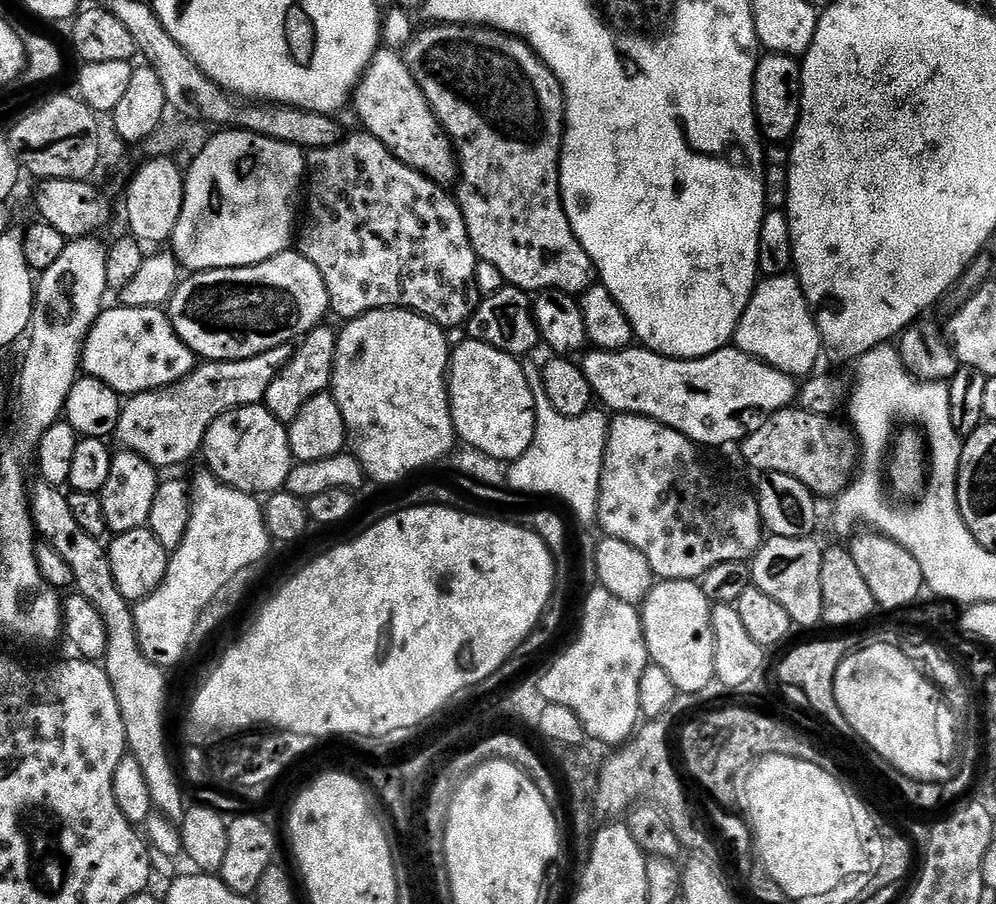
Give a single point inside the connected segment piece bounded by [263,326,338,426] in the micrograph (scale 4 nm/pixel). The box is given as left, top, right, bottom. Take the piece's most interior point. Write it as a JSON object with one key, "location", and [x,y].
{"location":[309,374]}

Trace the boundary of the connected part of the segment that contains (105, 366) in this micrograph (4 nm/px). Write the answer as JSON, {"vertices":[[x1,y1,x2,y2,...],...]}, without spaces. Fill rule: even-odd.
{"vertices":[[105,307,84,339,83,371,101,380,124,398,137,396,140,392,159,392,161,388,171,388,189,379,198,368,198,358,181,342,180,335,174,330,167,311,158,308]]}

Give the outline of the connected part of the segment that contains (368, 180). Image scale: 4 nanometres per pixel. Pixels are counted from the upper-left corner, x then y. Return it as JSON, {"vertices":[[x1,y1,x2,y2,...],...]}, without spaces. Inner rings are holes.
{"vertices":[[360,134,357,140,345,139,332,148,316,150,310,156,310,175,306,180,306,204,308,200,308,213,303,213,302,227,298,232,298,251,300,255,312,262,318,268,318,274,322,274,322,282,326,282,330,308,333,313,341,316,341,321,349,322,365,316,367,312,376,312,380,308,400,308,405,312,416,312,419,316,425,316,437,326,445,330,451,330,459,326,467,325,468,319,474,311,474,301,477,299,476,290,476,265,478,257,474,246,470,242,468,227,464,216,460,213,460,205,455,199,449,198,444,205,436,198,443,188,431,177,417,171,412,165,404,164,396,156,392,155,387,146,376,140,373,136]]}

